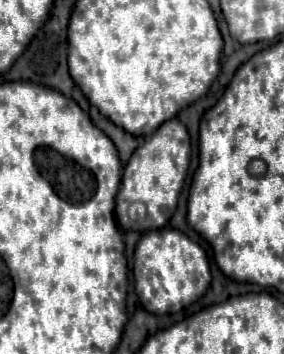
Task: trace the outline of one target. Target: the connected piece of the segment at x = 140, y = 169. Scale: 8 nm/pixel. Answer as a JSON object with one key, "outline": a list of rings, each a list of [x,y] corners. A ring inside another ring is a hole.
{"outline":[[[178,118],[166,120],[154,134],[150,134],[144,140],[144,146],[138,148],[132,156],[132,160],[126,164],[124,174],[122,174],[122,184],[120,192],[116,196],[116,218],[118,224],[124,230],[156,230],[168,224],[170,216],[176,210],[178,194],[182,190],[186,172],[190,164],[190,136],[186,126]],[[124,202],[142,202],[146,206],[146,216],[144,218],[132,218],[130,206]]]}

